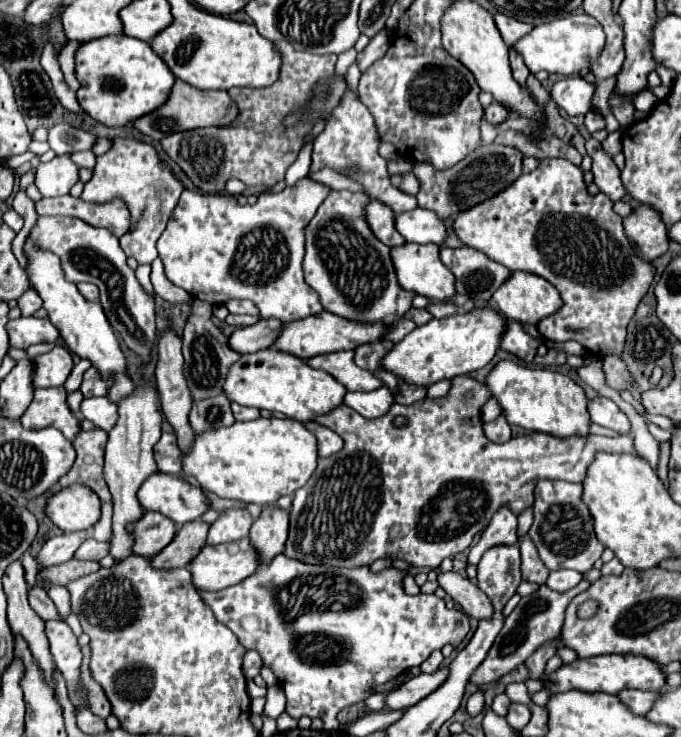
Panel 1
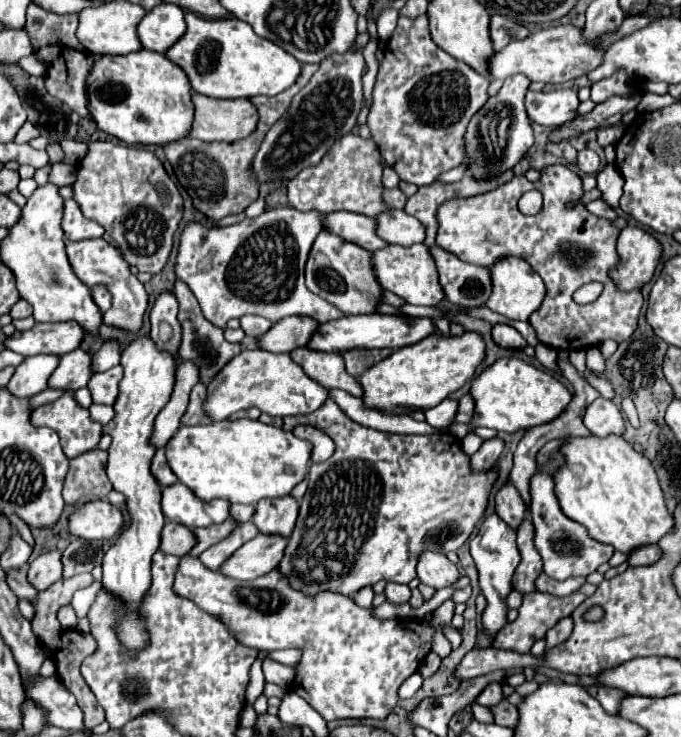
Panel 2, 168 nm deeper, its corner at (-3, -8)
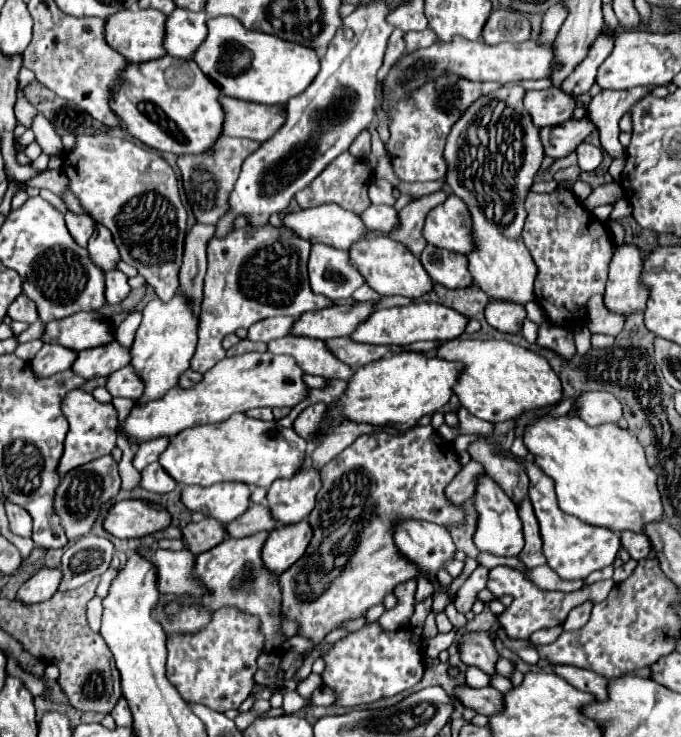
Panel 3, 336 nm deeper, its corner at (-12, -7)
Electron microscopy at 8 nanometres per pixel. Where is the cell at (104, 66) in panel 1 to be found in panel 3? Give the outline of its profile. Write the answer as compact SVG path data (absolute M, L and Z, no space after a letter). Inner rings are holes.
M166 55L162 59L154 59L140 65L130 63L122 73L122 83L114 89L112 109L120 115L128 133L146 147L174 155L196 155L206 153L222 135L220 129L224 123L224 109L220 109L220 93L220 87L214 85L192 59L184 61Z

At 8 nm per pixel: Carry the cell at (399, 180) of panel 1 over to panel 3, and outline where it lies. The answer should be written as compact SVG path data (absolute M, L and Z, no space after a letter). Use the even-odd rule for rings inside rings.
M376 179L372 181L372 185L368 187L368 197L372 201L372 205L394 205L394 197L392 197L392 185L386 179Z

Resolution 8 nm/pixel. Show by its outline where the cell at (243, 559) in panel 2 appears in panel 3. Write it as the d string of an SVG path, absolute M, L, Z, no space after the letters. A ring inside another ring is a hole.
M308 519L296 525L278 525L270 531L268 541L262 549L264 565L280 575L284 573L292 563L296 563L312 539L312 527L308 525Z

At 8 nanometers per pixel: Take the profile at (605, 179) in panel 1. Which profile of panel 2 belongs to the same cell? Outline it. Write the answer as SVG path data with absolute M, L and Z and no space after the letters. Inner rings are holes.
M581 150L579 152L577 166L583 172L587 172L587 174L597 174L599 172L599 166L601 166L601 160L599 160L599 156L593 150Z

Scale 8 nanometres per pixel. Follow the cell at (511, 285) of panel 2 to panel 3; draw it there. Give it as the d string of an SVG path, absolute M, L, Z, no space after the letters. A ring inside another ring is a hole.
M504 85L484 97L478 97L452 125L444 147L448 159L446 187L460 197L472 217L474 249L468 253L468 269L474 283L492 299L508 299L520 305L534 299L536 265L522 243L522 227L526 219L524 199L532 187L534 175L542 165L544 151L532 117L524 111L524 89Z

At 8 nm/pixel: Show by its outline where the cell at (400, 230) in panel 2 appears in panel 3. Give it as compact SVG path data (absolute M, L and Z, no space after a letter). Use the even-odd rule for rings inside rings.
M370 205L366 209L366 213L360 215L360 219L364 221L364 225L368 229L378 229L384 233L388 233L396 227L396 221L398 221L396 217L398 215L396 215L394 207L390 207L390 205Z

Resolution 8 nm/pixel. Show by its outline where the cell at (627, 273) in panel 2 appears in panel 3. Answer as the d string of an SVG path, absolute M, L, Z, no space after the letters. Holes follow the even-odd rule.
M622 245L612 261L604 291L604 307L610 313L630 317L646 309L648 291L638 283L644 253L634 245Z

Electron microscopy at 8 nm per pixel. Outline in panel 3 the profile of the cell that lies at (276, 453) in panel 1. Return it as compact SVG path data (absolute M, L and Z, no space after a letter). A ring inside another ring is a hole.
M234 413L222 423L184 429L174 435L158 463L182 485L208 487L222 481L242 481L268 489L272 481L292 477L300 469L306 457L306 445L308 443L290 427L286 429L276 421L260 421L244 413Z

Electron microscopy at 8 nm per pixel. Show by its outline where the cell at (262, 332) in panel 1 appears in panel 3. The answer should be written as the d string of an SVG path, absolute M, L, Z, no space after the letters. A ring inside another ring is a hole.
M364 301L356 305L334 305L328 309L304 313L292 327L294 335L304 335L312 339L332 339L350 337L356 327L366 321L376 309L376 301Z

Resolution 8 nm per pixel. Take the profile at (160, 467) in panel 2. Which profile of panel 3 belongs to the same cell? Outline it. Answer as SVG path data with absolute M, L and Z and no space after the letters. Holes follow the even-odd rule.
M152 463L142 471L140 487L154 493L168 493L174 491L176 481L172 481L172 477L168 477L168 473L158 463Z

